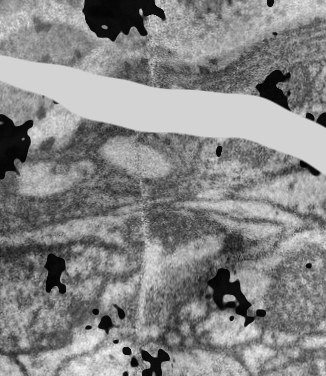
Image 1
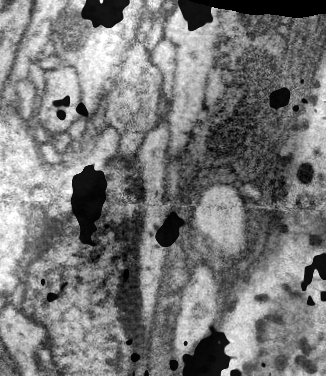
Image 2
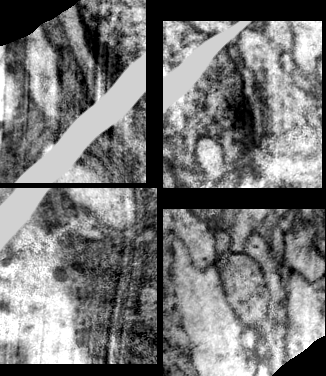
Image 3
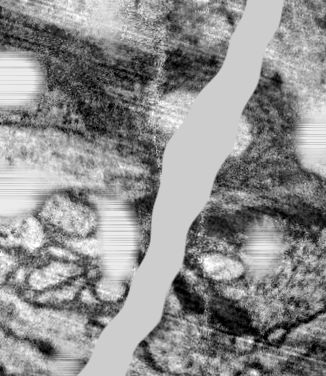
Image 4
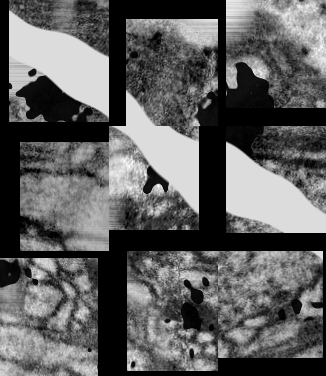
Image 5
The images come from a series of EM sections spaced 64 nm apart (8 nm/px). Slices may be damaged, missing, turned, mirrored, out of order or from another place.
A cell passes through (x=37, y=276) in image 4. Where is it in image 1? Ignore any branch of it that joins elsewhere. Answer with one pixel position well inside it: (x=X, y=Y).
(x=225, y=329)

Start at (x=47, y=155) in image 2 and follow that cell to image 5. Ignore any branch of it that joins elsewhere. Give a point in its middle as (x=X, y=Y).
(x=84, y=315)

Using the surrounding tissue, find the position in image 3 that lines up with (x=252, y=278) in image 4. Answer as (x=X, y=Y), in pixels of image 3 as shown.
(x=206, y=124)

